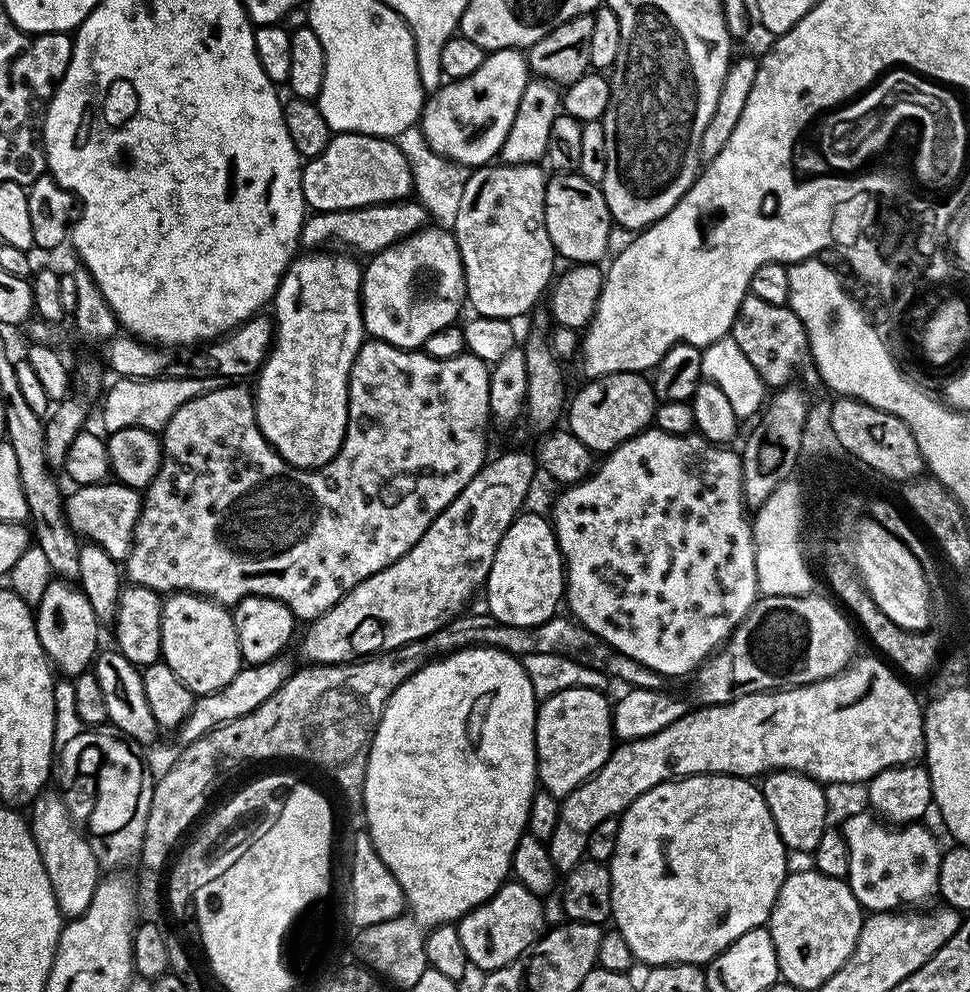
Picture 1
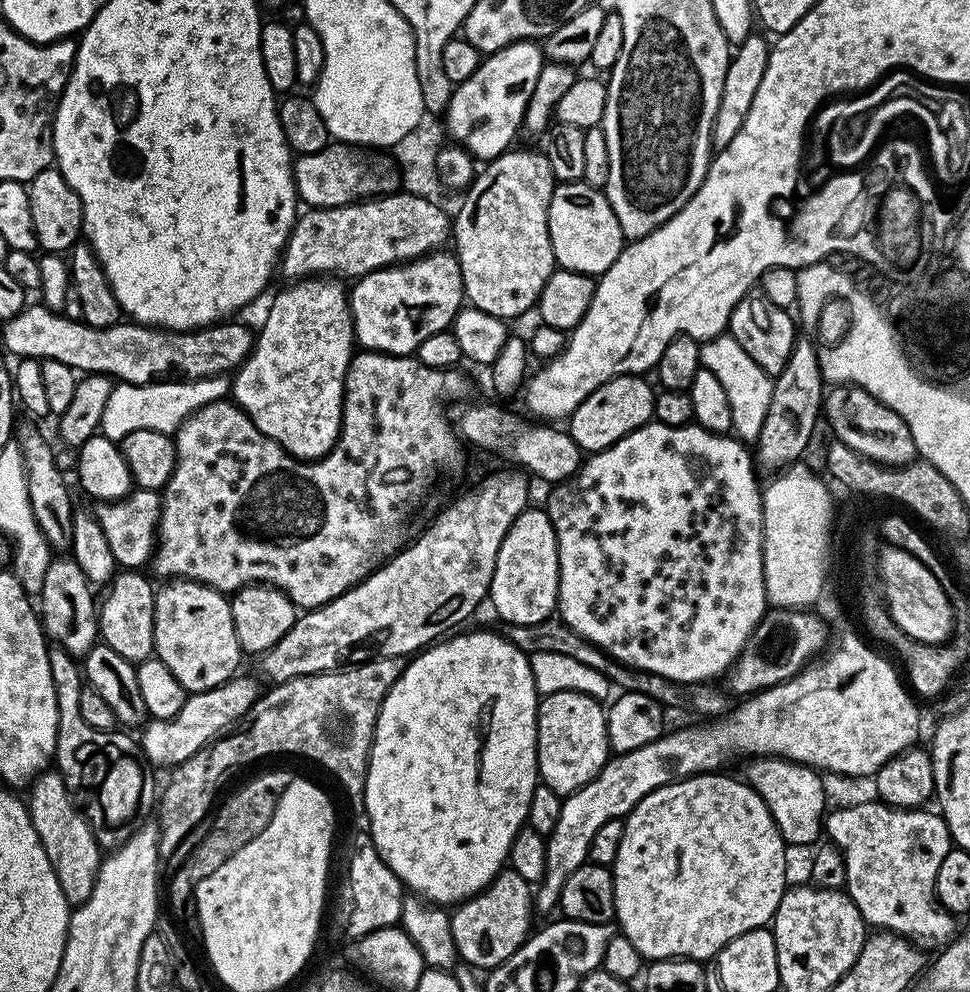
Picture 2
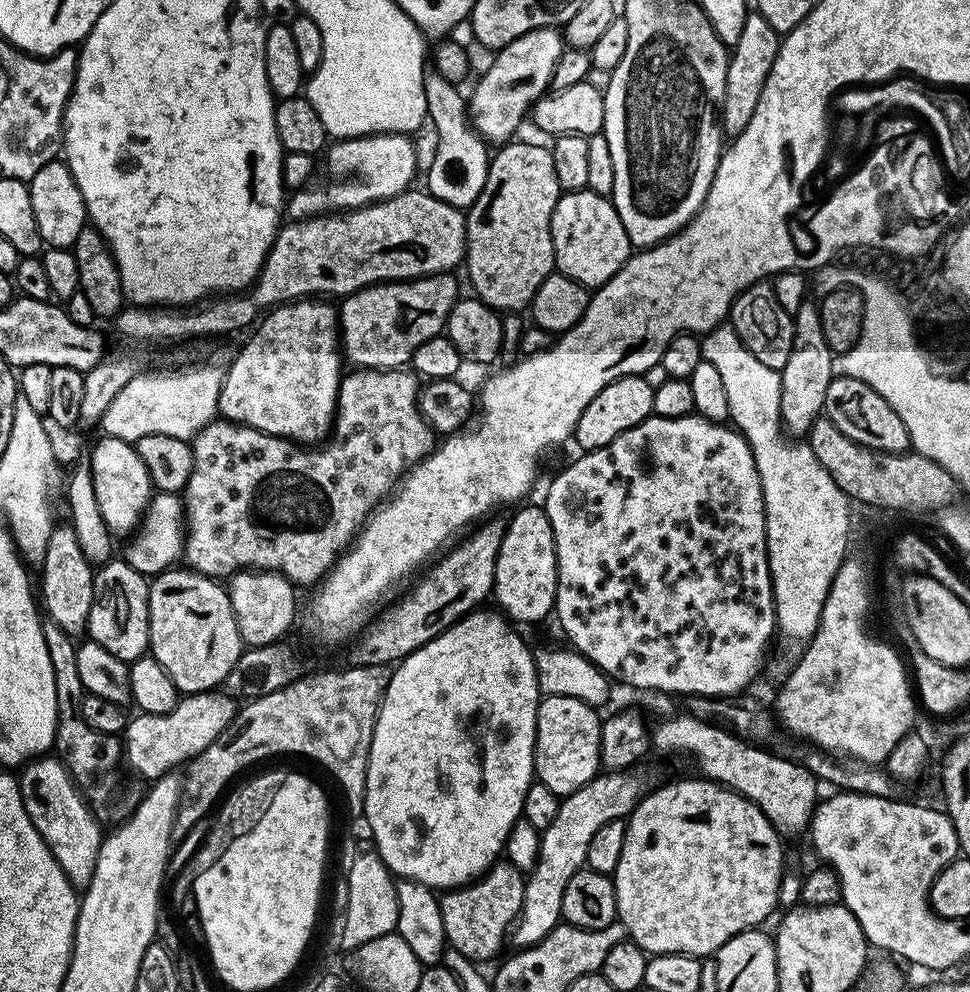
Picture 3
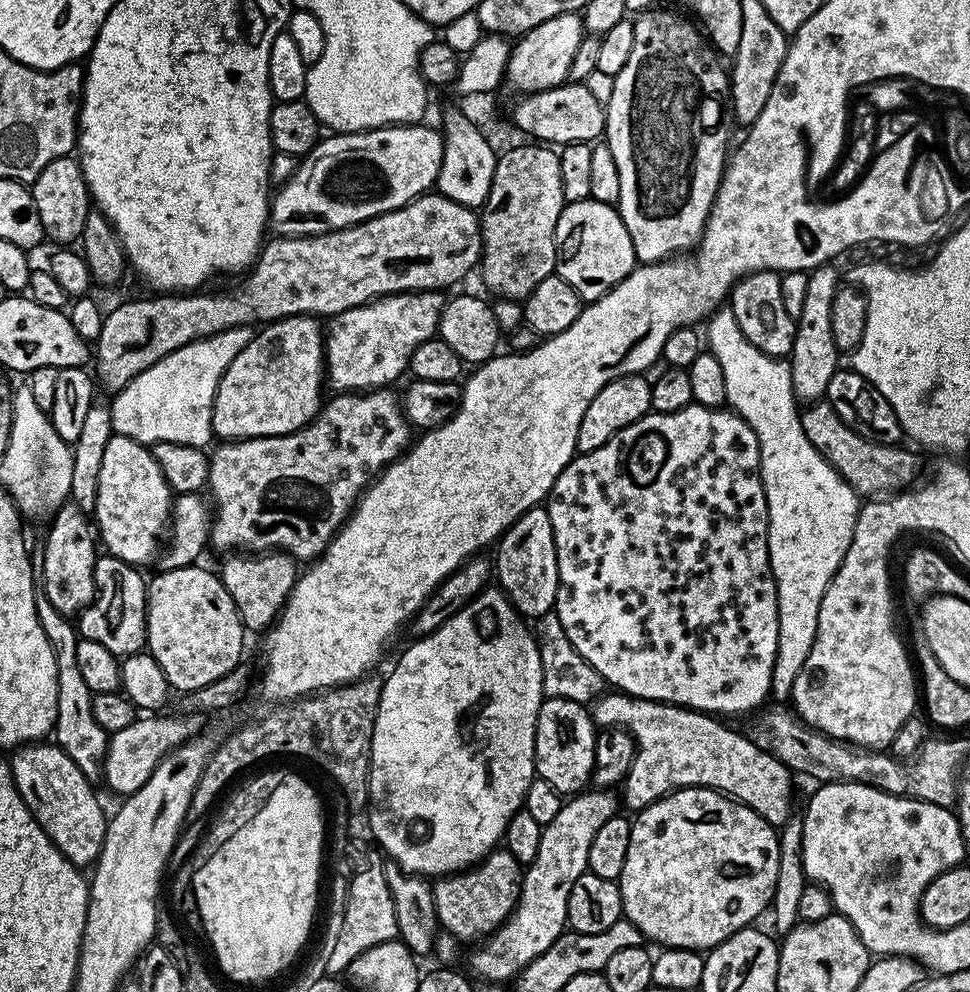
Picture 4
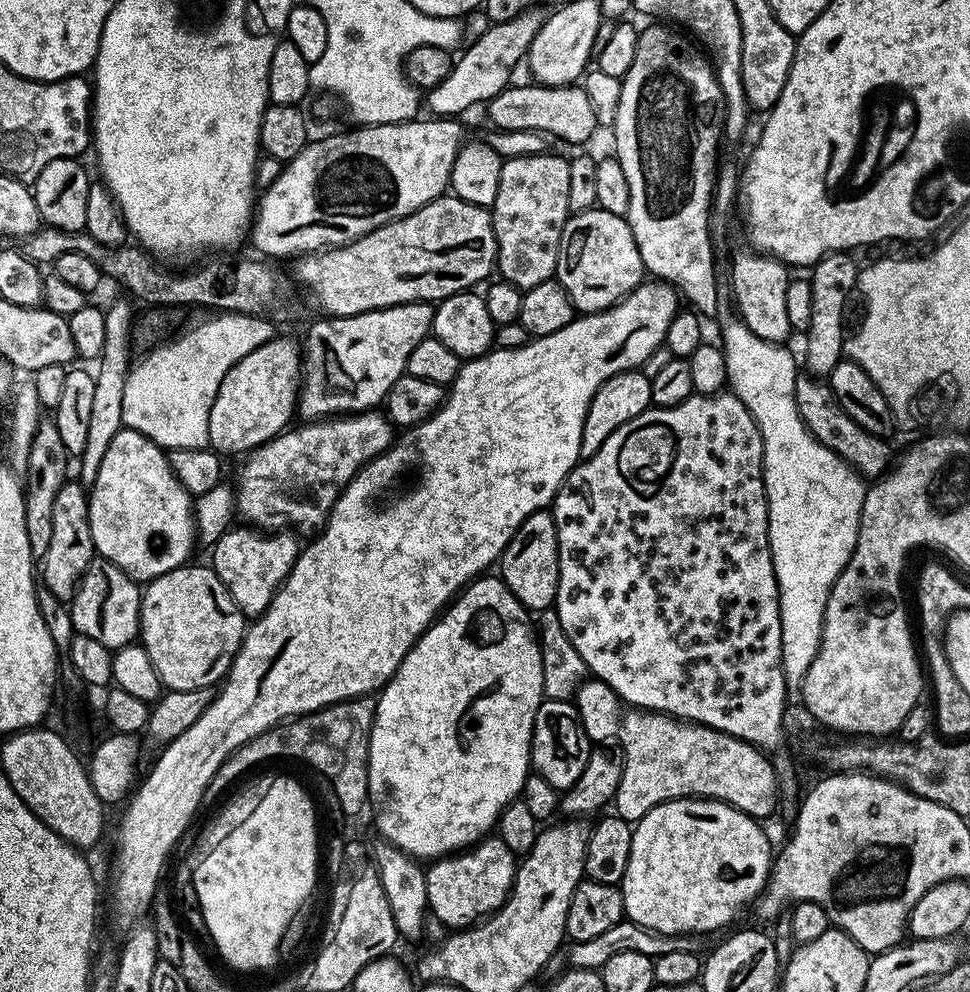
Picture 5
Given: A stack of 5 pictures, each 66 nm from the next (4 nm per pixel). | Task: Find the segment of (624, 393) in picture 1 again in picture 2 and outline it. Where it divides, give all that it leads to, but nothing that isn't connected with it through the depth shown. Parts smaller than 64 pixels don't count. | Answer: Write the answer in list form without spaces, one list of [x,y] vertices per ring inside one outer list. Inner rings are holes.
[[[643,375],[616,376],[610,382],[598,386],[566,420],[566,431],[585,453],[591,454],[608,448],[626,434],[638,430],[653,419],[652,402],[654,388],[644,381]]]

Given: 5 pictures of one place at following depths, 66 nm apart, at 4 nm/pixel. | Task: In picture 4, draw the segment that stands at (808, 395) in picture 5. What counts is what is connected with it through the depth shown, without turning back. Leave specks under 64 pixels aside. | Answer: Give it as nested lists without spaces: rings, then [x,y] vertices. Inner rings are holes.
[[[812,402],[801,411],[800,421],[806,438],[810,438],[810,449],[816,456],[826,458],[834,466],[836,476],[850,485],[861,498],[884,498],[907,489],[913,483],[920,460],[908,448],[899,448],[896,442],[881,442],[855,432],[827,402]]]

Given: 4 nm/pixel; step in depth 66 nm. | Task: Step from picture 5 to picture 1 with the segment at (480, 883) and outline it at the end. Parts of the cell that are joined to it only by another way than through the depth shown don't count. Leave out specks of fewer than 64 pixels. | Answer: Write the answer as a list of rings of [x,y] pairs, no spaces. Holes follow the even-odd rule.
[[[506,882],[490,899],[467,912],[456,924],[456,929],[469,965],[487,974],[519,960],[546,931],[544,908],[540,904],[543,904],[541,897],[526,890],[526,886]]]

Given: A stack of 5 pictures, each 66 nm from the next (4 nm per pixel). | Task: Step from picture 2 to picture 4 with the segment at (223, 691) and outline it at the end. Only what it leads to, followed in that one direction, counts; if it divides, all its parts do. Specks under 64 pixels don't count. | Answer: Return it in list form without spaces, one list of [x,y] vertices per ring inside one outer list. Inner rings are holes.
[[[144,714],[130,726],[111,733],[108,738],[108,749],[104,755],[104,767],[102,769],[102,780],[108,783],[112,792],[117,792],[120,798],[133,796],[154,774],[154,770],[160,765],[165,756],[169,756],[175,748],[180,748],[189,740],[201,735],[200,727],[203,726],[205,717],[200,714],[179,714],[180,716],[160,716],[164,714]]]

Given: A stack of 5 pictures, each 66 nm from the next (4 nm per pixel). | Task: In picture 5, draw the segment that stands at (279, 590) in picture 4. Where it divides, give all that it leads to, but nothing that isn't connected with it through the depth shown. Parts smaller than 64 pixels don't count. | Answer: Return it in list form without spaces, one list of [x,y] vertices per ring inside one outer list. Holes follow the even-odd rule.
[[[233,526],[222,534],[222,538],[218,538],[216,544],[211,545],[212,561],[210,561],[210,567],[213,572],[218,574],[222,586],[226,586],[226,590],[234,598],[234,602],[239,606],[240,612],[245,618],[264,615],[274,598],[274,594],[290,574],[296,559],[300,557],[301,541],[296,541],[292,536],[295,535],[288,530],[276,530],[271,534],[265,534],[251,526]]]

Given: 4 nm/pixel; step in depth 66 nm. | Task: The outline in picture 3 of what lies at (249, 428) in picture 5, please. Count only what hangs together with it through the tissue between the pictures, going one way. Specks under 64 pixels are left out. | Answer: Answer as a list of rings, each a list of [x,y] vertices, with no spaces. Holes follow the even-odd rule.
[[[320,298],[294,300],[271,309],[255,325],[256,333],[241,346],[240,353],[232,364],[230,360],[224,373],[218,409],[223,419],[257,428],[271,436],[281,436],[284,440],[295,440],[301,446],[319,445],[331,433],[342,379],[342,345],[337,309],[328,304],[331,303]]]

